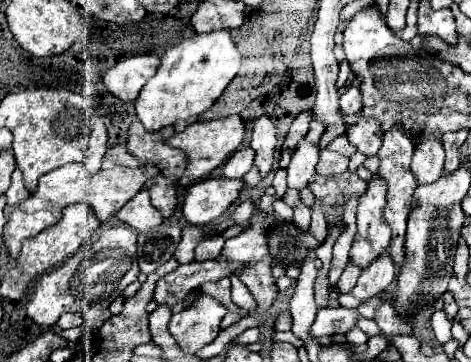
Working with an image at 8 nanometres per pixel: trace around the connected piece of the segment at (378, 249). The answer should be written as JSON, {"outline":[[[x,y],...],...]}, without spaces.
{"outline":[[[374,176],[374,180],[368,184],[368,192],[360,196],[356,214],[358,232],[350,250],[350,264],[362,270],[370,262],[374,262],[380,254],[384,254],[386,248],[390,246],[390,230],[382,216],[384,202],[386,202],[384,180]]]}

